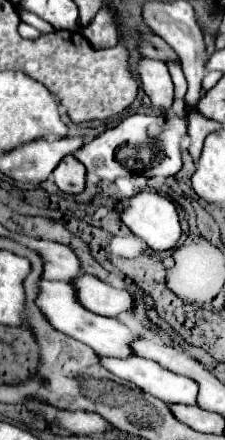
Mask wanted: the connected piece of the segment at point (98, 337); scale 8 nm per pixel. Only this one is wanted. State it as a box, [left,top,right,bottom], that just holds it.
[35,280,137,358]

